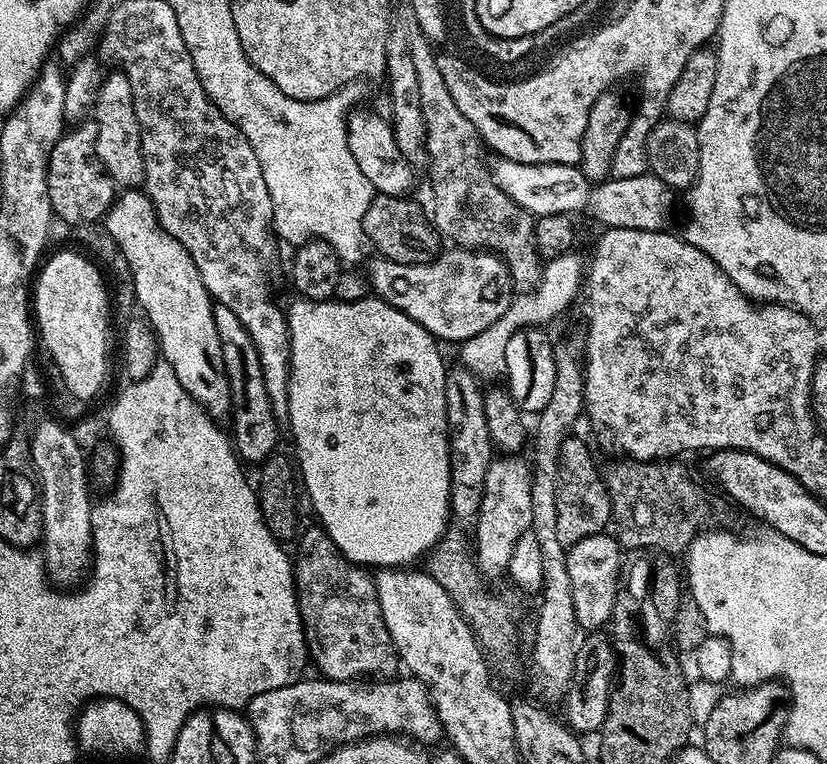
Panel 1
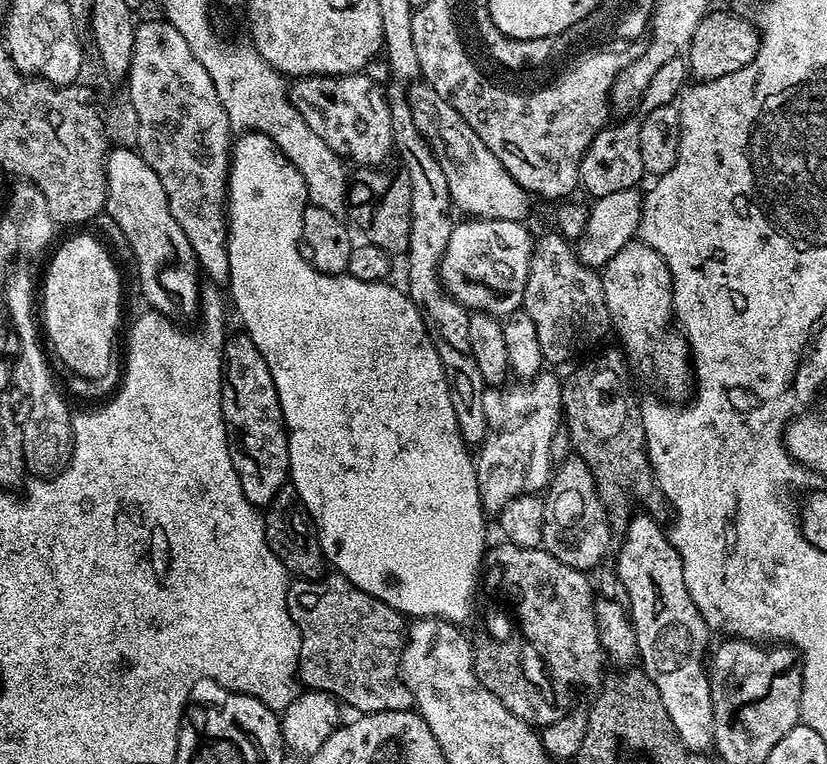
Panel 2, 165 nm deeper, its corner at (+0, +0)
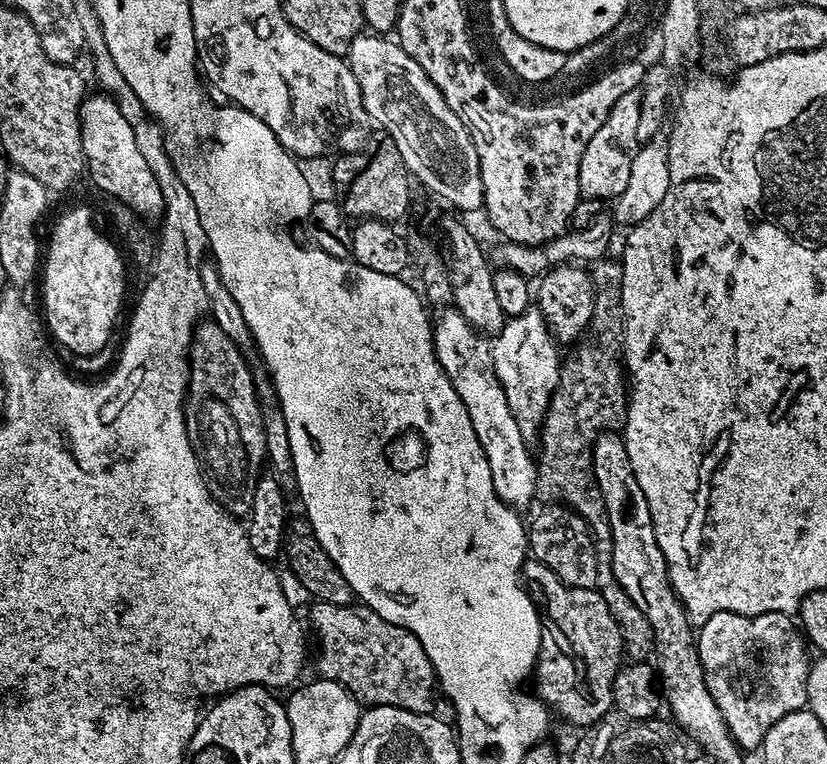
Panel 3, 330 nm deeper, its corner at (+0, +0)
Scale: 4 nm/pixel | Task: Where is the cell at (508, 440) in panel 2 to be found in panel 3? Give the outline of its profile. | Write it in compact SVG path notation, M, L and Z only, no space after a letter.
M528 307L525 312L505 319L504 329L491 341L494 358L494 374L498 374L498 382L502 382L502 390L506 390L506 402L510 402L510 414L514 414L514 422L518 422L518 430L522 430L525 442L536 442L540 438L540 428L544 424L544 415L552 401L552 391L560 381L560 365L562 356L556 353L557 341L554 339L548 324L542 318L540 309Z

